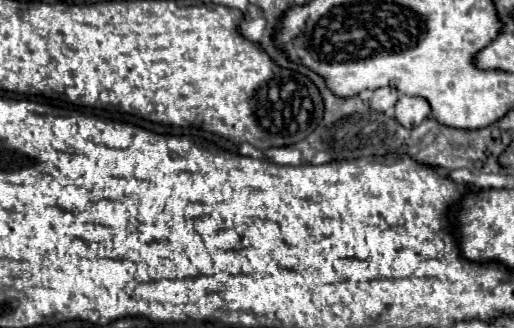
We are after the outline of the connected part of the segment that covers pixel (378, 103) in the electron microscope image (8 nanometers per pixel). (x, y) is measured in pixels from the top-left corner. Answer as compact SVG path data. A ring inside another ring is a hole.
M378 88L370 98L370 108L376 112L386 112L398 100L398 92L392 88Z

